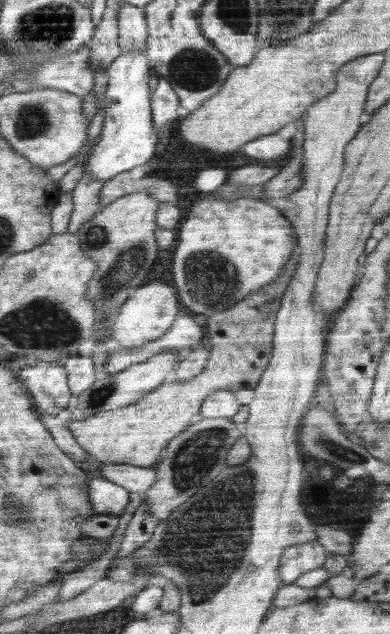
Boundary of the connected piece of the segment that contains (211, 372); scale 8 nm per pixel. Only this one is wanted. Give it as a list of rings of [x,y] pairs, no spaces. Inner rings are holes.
[[[296,246],[291,253],[291,258],[287,259],[287,264],[283,265],[283,273],[279,273],[279,277],[275,278],[275,281],[265,285],[262,290],[247,295],[239,304],[233,305],[230,309],[218,312],[206,319],[204,338],[210,344],[209,358],[204,369],[197,376],[183,382],[175,381],[173,384],[161,384],[133,404],[115,408],[115,410],[107,410],[107,412],[99,412],[99,414],[85,418],[85,420],[79,420],[79,422],[77,420],[67,422],[67,429],[73,433],[79,446],[102,463],[121,463],[155,468],[153,464],[159,460],[159,452],[166,448],[171,440],[183,433],[183,430],[187,429],[187,426],[191,424],[189,420],[194,418],[195,414],[199,414],[199,410],[202,410],[202,403],[211,394],[217,390],[235,392],[243,388],[254,389],[262,380],[265,370],[269,368],[270,358],[274,352],[276,315],[281,309],[283,295],[287,292],[287,286],[290,286],[297,262],[299,262],[299,248]]]

